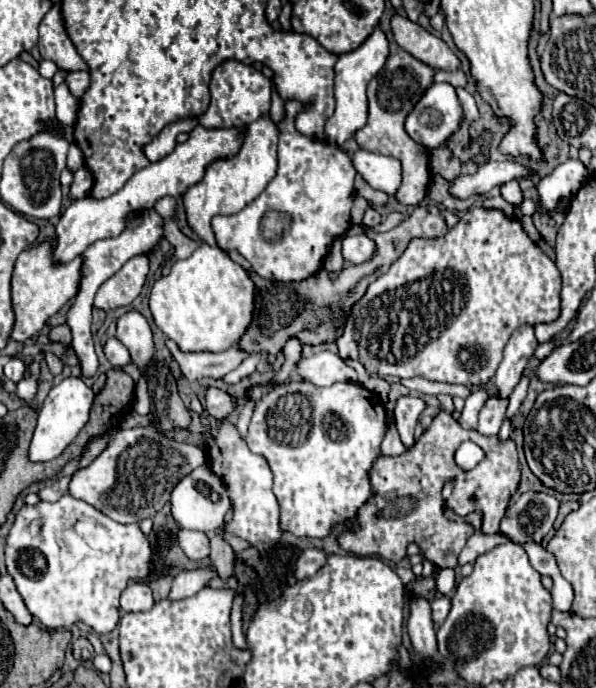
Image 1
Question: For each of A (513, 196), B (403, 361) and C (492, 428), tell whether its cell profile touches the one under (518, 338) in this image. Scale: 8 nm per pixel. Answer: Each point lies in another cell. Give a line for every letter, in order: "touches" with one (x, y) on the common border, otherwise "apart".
A: apart
B: touches (507, 343)
C: touches (501, 398)

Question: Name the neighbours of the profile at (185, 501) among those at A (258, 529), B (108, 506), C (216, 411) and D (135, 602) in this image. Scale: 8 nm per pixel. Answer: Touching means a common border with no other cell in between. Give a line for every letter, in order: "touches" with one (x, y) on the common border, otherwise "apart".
A: touches (225, 489)
B: touches (181, 478)
C: apart
D: apart

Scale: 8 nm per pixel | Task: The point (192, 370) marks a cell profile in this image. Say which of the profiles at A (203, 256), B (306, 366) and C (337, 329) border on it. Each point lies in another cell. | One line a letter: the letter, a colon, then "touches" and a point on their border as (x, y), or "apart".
A: touches (200, 351)
B: apart
C: touches (242, 350)

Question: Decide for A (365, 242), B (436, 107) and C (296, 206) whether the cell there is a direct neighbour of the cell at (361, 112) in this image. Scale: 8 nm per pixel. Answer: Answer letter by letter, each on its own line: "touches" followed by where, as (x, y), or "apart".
A: apart
B: apart
C: touches (332, 143)

